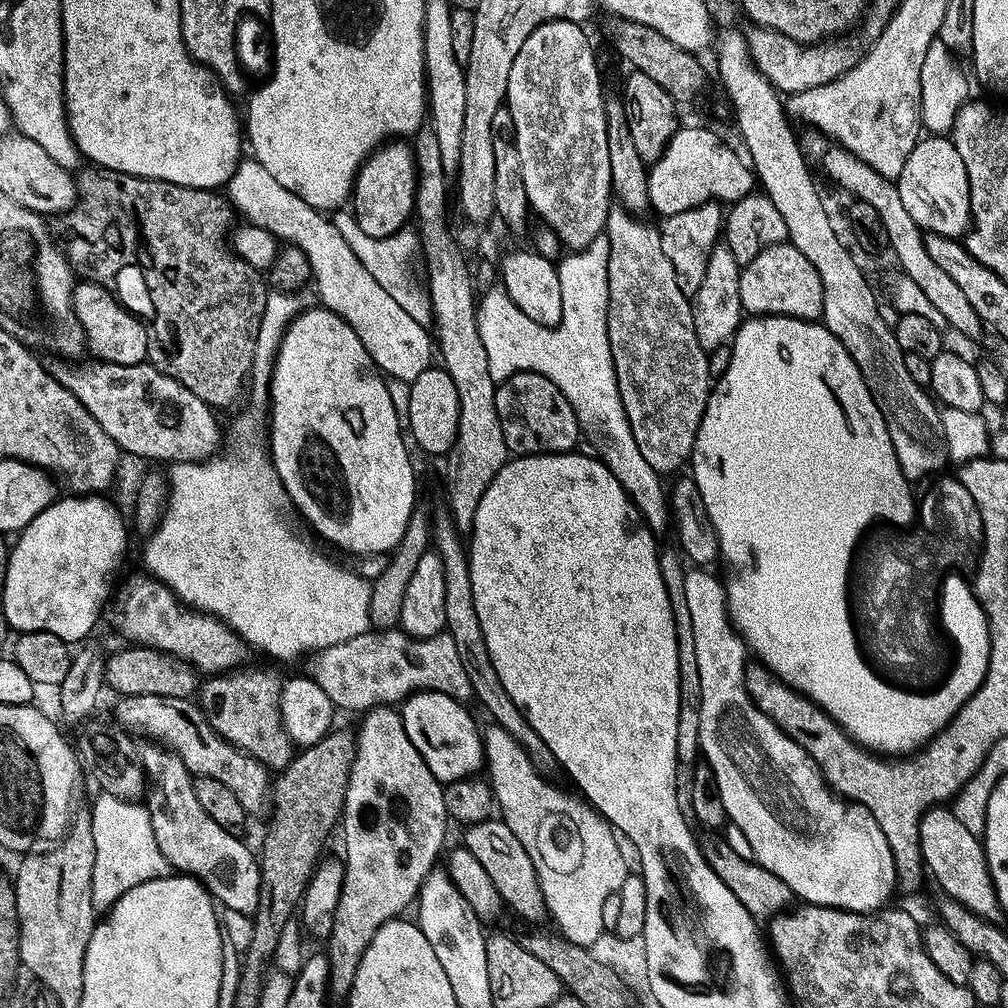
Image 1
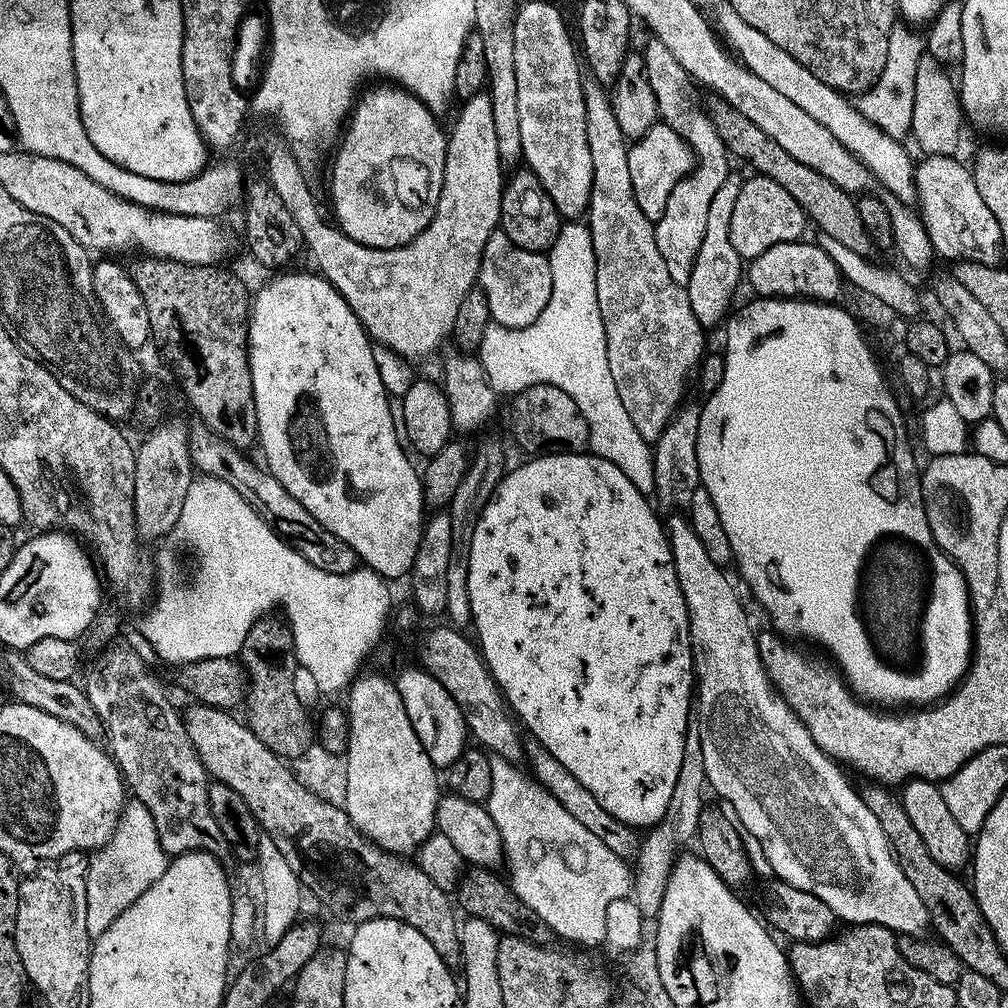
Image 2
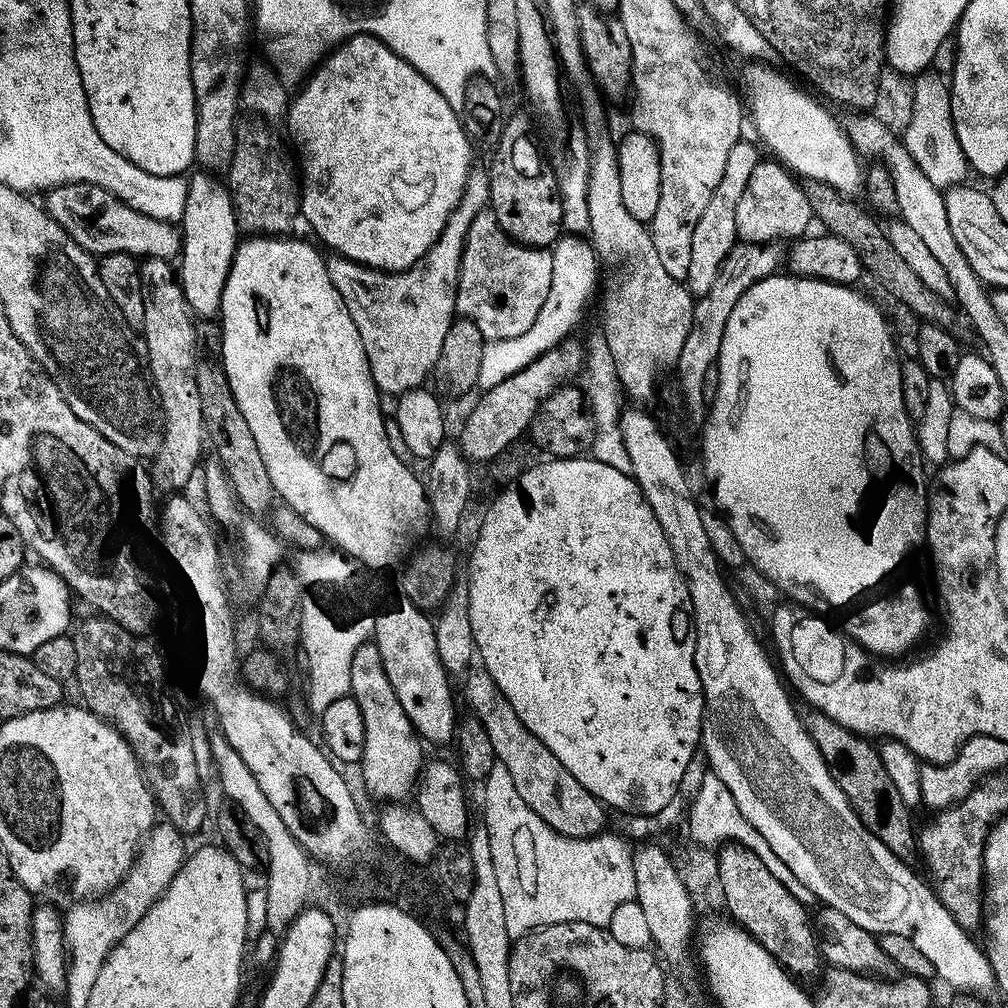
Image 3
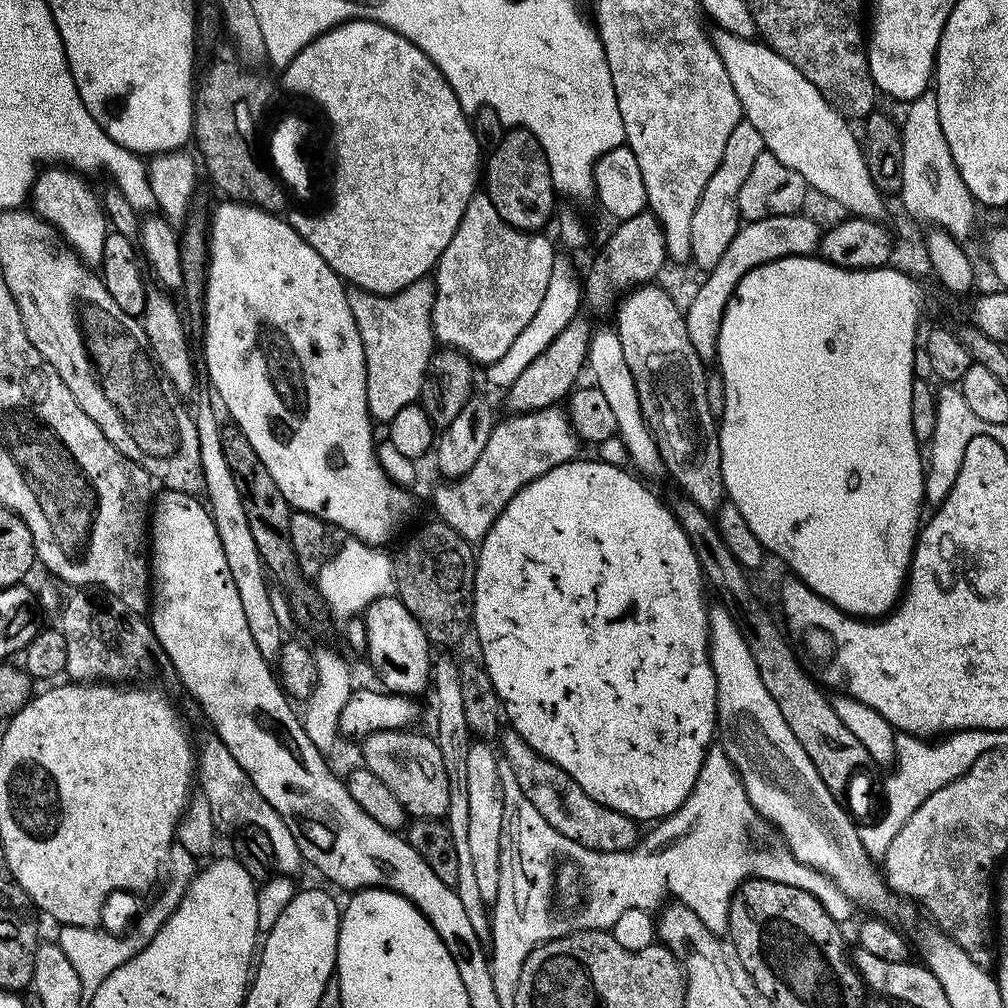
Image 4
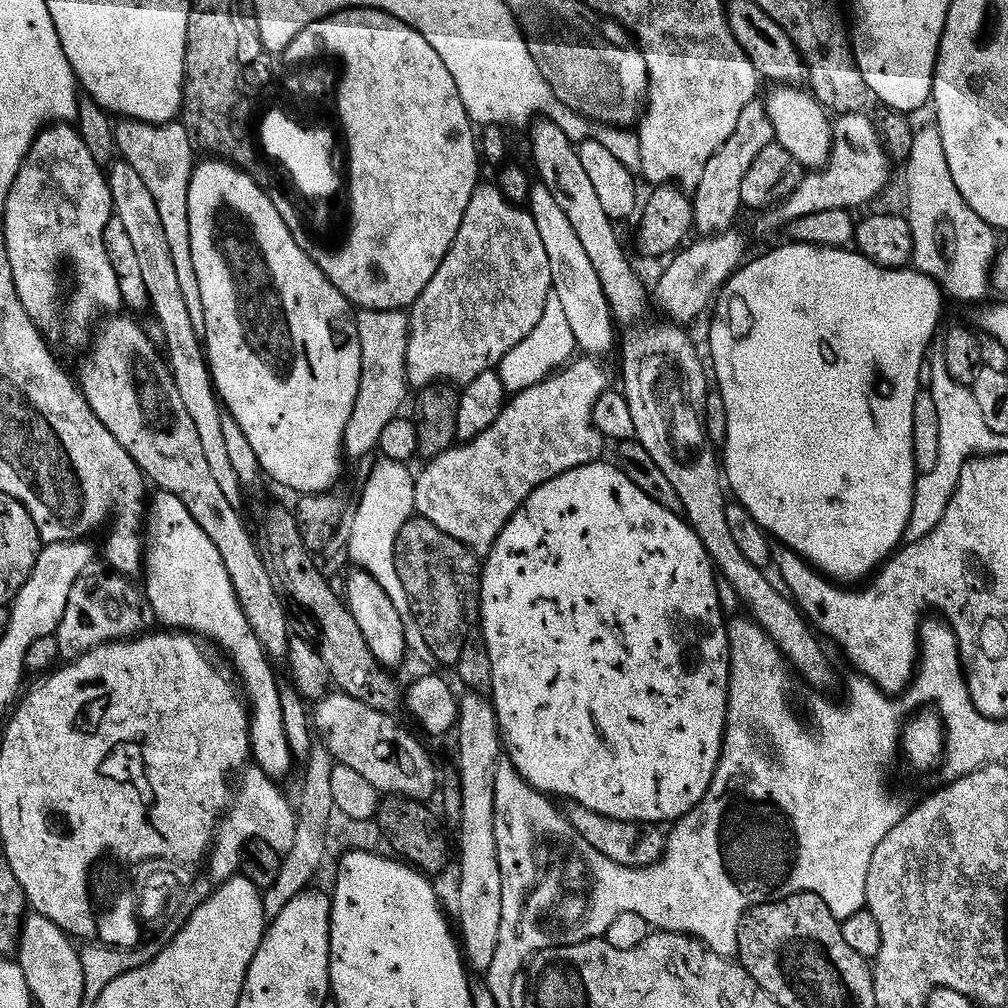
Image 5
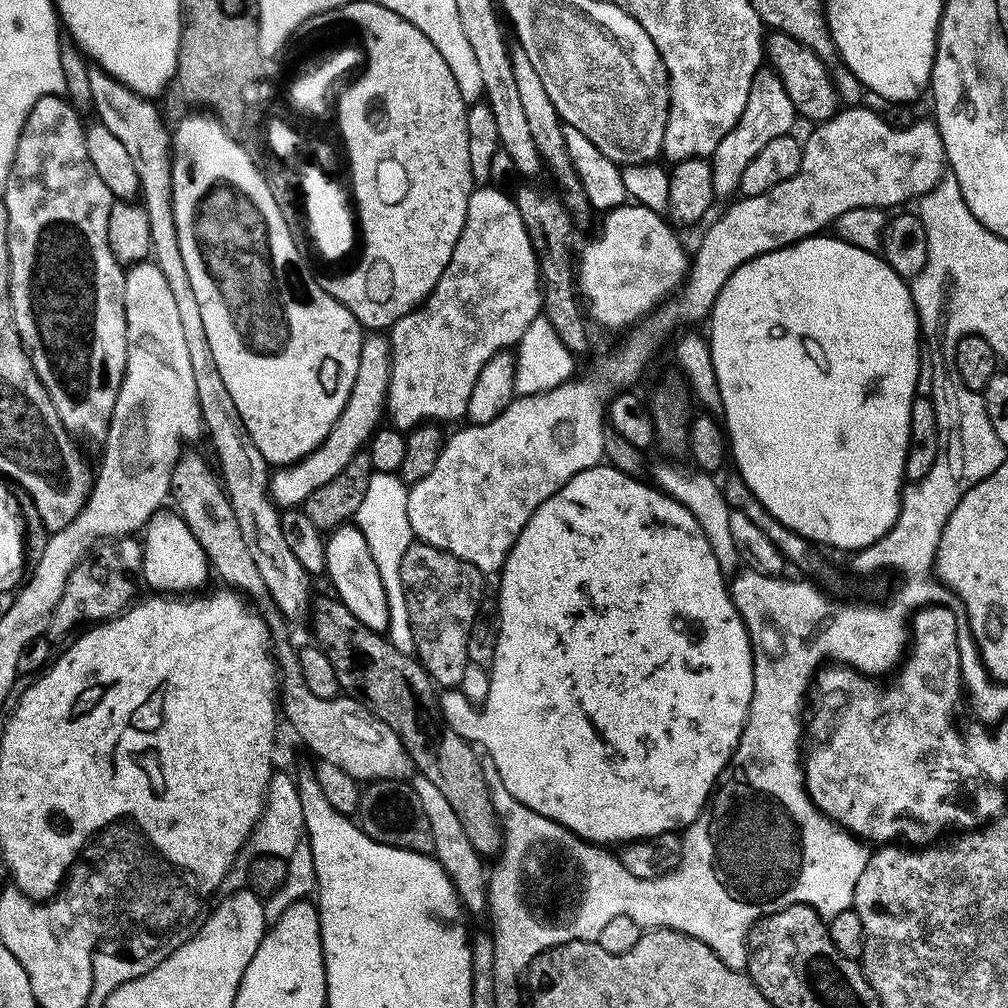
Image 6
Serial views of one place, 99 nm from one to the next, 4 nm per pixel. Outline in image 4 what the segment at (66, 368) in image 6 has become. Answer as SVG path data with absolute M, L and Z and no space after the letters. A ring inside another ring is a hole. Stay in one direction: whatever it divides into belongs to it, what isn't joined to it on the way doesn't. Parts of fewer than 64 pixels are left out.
M67 166L45 167L32 183L30 208L64 237L68 247L81 260L96 266L104 258L104 240L110 231L110 223L97 190L95 192L80 175L79 171Z

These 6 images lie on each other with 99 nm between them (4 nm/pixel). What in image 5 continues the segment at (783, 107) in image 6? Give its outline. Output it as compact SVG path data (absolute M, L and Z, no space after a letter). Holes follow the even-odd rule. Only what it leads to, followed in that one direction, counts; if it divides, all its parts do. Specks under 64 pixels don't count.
M757 98L746 102L742 106L742 114L738 114L738 122L734 125L734 131L730 138L710 154L705 168L702 170L702 178L698 178L694 191L691 193L692 222L695 231L701 237L717 236L720 232L729 231L736 220L736 215L742 211L740 203L740 187L742 178L746 178L746 170L750 170L750 162L762 146L773 143L773 130L771 120L767 116L765 101Z

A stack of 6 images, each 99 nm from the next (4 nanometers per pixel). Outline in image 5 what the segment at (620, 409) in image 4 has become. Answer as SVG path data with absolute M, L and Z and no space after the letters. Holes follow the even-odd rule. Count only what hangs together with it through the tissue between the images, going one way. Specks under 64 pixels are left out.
M539 182L529 187L526 210L534 218L534 226L538 226L538 235L542 238L546 258L550 258L551 292L558 294L562 311L570 322L570 334L574 334L577 349L589 357L604 358L612 348L612 307L606 302L602 282L598 282L598 273L594 271L594 265L590 262L582 241L570 227L566 210L558 207L558 201L552 197L550 190L546 190L546 186Z

